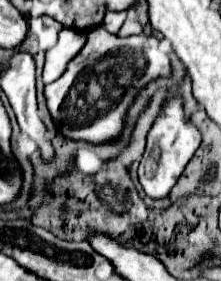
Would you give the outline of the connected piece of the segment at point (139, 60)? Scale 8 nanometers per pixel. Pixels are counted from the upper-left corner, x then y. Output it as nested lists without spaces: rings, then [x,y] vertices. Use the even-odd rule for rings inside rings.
[[[96,27],[88,33],[84,49],[70,61],[66,73],[46,85],[46,103],[64,137],[98,145],[120,135],[128,105],[134,101],[138,89],[154,77],[170,77],[170,59],[156,37],[132,35],[122,39],[108,33],[104,27]],[[104,89],[112,91],[112,99],[106,97],[104,101]]]

